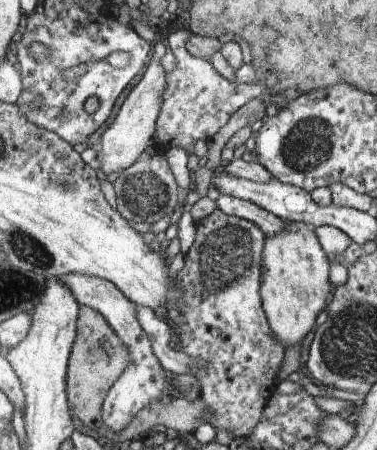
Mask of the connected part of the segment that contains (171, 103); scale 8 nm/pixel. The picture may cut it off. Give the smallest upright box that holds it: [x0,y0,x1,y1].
[157,25,275,155]

